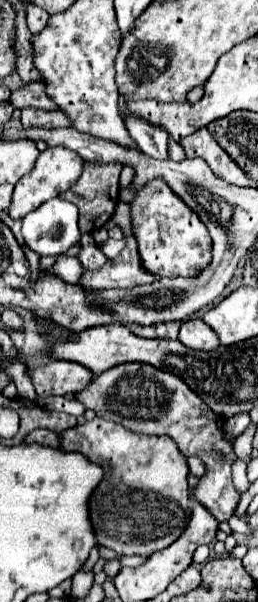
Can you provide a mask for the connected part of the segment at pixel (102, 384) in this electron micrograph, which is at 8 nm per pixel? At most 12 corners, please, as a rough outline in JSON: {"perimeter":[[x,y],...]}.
{"perimeter":[[122,363],[74,395],[134,433],[168,435],[208,473],[190,487],[218,521],[240,501],[232,443],[172,373]]}

